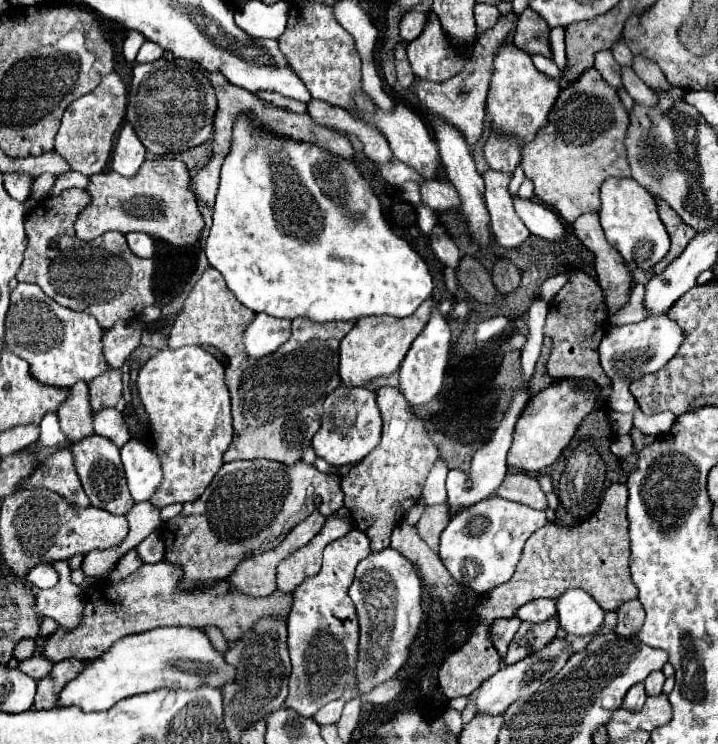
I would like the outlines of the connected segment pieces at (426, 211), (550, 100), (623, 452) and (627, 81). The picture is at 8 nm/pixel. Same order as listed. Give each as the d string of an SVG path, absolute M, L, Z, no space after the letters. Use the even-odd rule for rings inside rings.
M424 204L418 206L418 224L420 224L420 230L430 234L432 228L436 226L436 212Z
M504 40L494 54L492 80L486 98L486 114L492 130L506 140L516 140L524 146L536 138L536 132L548 124L548 114L560 94L560 84L554 78L538 72L522 48L516 48L510 40Z
M630 434L616 438L616 442L612 442L610 450L612 450L612 454L616 454L616 456L618 456L618 458L622 458L622 460L624 460L626 456L630 456L630 454L634 452L634 444L632 444Z
M622 68L622 82L624 82L624 88L626 92L634 98L634 102L642 104L642 106L656 106L658 104L658 96L652 88L648 88L636 74L632 68Z

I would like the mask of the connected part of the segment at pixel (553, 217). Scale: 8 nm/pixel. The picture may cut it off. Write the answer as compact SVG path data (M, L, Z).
M514 198L514 208L516 208L516 214L522 218L526 228L534 236L540 236L540 238L550 240L550 242L564 240L564 236L566 236L564 224L558 218L558 214L552 212L548 206L532 202L532 200Z

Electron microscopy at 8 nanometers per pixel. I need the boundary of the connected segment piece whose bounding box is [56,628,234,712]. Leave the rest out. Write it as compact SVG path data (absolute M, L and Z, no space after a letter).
M154 628L124 636L112 644L108 652L88 662L86 668L60 690L56 706L78 706L84 712L102 712L122 698L160 688L198 688L200 684L222 688L232 676L234 668L224 662L224 654L212 648L204 632L196 628Z

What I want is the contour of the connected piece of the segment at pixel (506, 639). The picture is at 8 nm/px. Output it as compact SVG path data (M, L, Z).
M510 618L510 620L496 620L492 624L492 642L496 646L496 650L506 656L506 648L510 644L510 640L514 638L516 630L520 626L520 620L518 618Z

